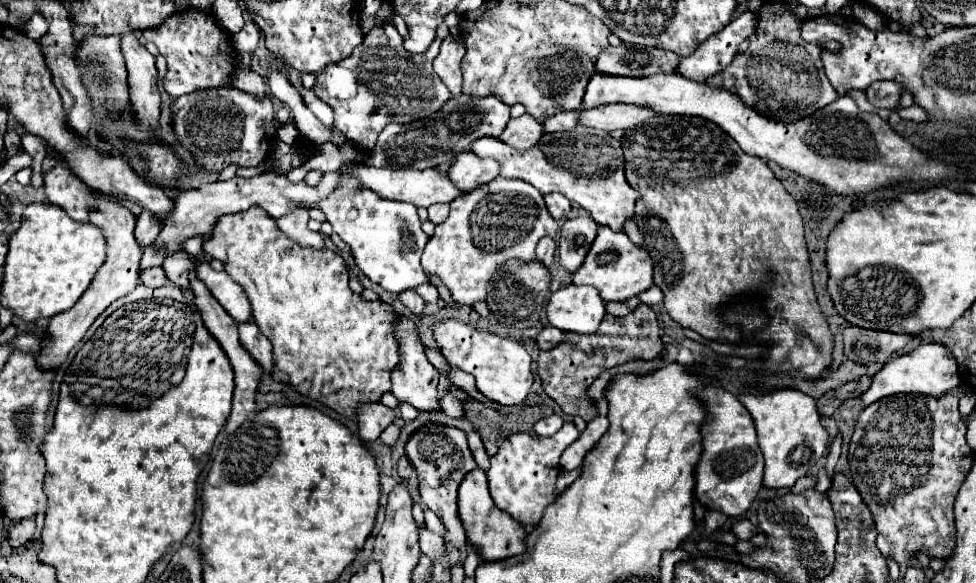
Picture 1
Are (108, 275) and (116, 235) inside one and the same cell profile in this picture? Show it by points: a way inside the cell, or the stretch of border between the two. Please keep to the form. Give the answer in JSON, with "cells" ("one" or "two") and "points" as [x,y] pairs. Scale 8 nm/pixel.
{"cells":"one","points":[[112,255]]}

